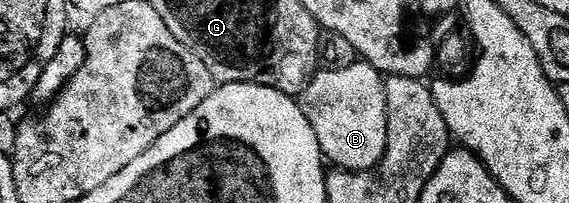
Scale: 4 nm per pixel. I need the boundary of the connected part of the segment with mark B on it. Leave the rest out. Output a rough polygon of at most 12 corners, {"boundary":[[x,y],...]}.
{"boundary":[[319,69],[300,105],[322,157],[372,170],[388,144],[384,75]]}

